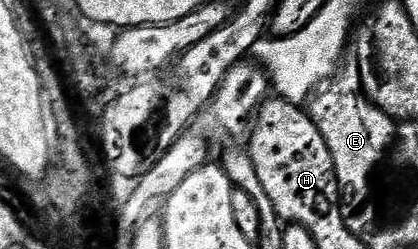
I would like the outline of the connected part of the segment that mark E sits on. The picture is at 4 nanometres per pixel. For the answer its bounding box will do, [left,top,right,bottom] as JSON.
[310,62,397,206]

